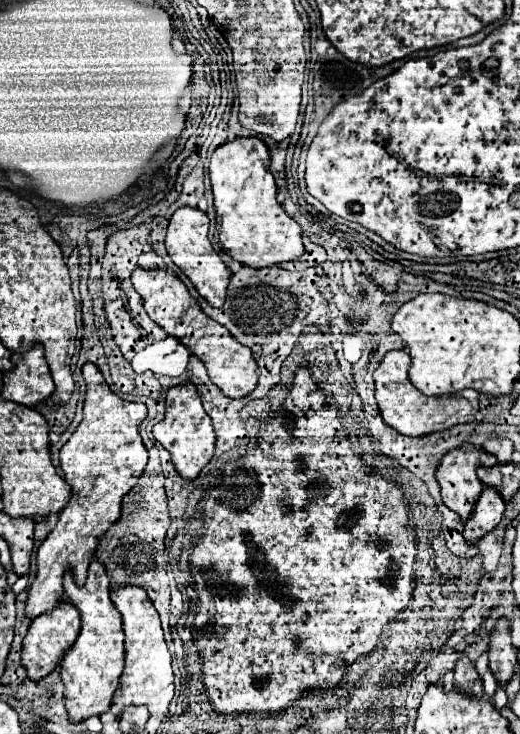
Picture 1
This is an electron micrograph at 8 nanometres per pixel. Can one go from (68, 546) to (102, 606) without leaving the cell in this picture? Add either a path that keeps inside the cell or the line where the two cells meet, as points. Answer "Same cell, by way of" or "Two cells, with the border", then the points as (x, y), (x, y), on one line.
Two cells, with the border (67, 600), (63, 586), (64, 575), (71, 571), (75, 584), (83, 587), (84, 583), (86, 583), (90, 563), (96, 557)

